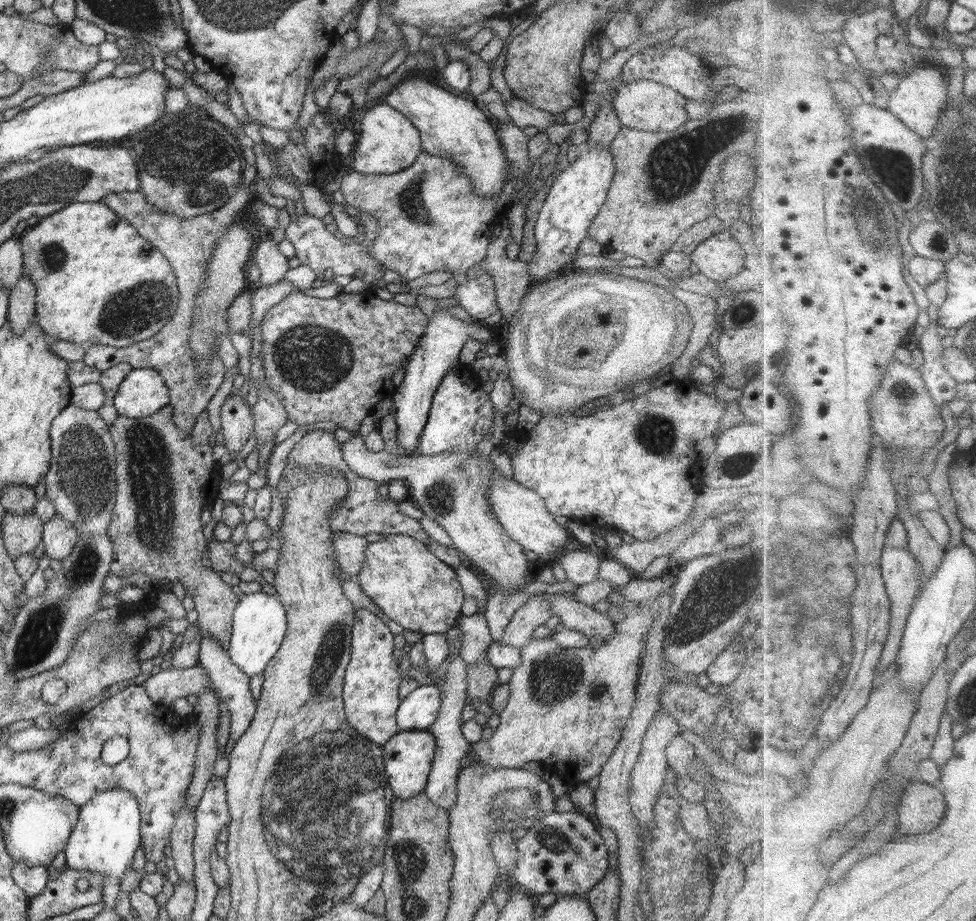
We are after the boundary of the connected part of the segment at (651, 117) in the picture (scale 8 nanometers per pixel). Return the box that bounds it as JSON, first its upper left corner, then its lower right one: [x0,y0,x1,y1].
[611,79,689,132]

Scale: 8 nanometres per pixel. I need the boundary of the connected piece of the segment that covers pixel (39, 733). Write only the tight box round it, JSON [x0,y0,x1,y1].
[6,725,66,752]

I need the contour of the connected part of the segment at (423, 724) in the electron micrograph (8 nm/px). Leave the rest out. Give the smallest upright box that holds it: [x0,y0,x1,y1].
[396,685,441,731]

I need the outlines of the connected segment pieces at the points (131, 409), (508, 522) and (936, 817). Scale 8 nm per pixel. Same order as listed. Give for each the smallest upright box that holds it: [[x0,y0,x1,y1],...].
[[111,369,169,418],[487,465,570,566],[899,782,948,835]]

